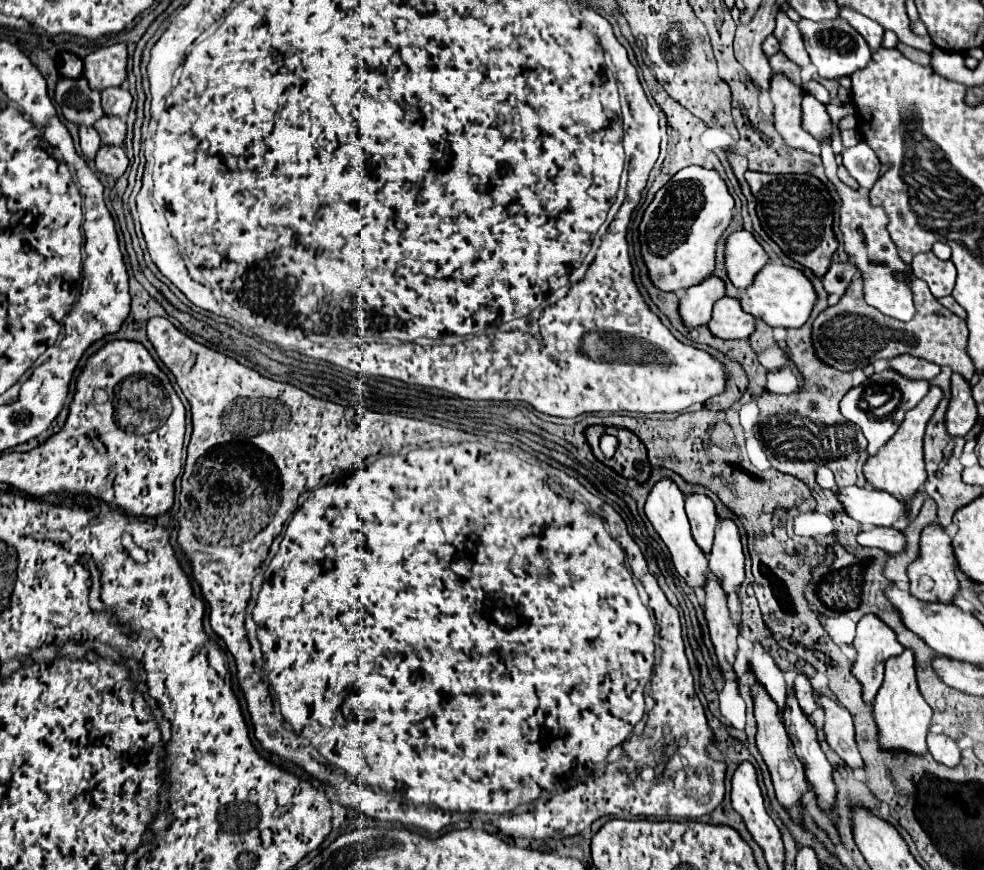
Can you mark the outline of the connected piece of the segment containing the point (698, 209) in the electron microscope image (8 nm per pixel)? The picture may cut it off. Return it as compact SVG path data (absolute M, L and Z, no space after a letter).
M689 166L679 170L653 198L649 208L643 214L639 226L639 244L641 256L647 264L651 284L661 292L677 292L683 288L691 288L701 284L715 268L715 246L725 228L733 218L735 200L727 192L723 178L715 170L707 170L701 166Z

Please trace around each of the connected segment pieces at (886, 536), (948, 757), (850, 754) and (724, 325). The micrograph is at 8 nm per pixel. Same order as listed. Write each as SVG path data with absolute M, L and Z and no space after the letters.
M863 526L857 542L861 546L879 548L887 554L899 554L905 548L905 536L895 528L881 528L881 526Z
M929 734L927 736L927 748L939 764L945 764L949 768L957 766L961 760L961 750L959 750L957 742L945 734Z
M815 692L815 698L817 698L817 704L825 712L823 732L825 732L827 744L833 748L837 756L841 756L845 764L849 764L851 768L861 768L863 760L857 750L855 728L853 728L853 718L849 710L819 692Z
M721 298L713 306L713 316L707 324L709 332L723 340L741 340L749 338L755 330L755 318L743 312L739 300Z

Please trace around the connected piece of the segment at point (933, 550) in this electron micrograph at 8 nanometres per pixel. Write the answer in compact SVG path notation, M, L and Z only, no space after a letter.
M929 524L923 528L921 540L919 540L919 558L907 568L907 576L909 576L911 594L917 596L919 600L925 600L925 602L951 602L953 600L959 588L959 580L955 576L955 556L951 548L951 538L939 524Z

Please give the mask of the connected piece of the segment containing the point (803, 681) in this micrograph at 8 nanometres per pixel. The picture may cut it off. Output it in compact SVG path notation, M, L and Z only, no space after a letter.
M799 674L793 682L793 690L795 690L795 696L797 696L797 702L801 706L801 710L805 712L805 716L811 716L817 708L815 704L815 698L813 698L813 688L811 688L811 682L807 676Z

